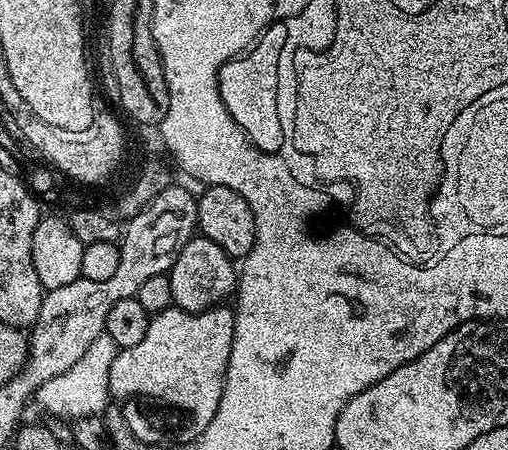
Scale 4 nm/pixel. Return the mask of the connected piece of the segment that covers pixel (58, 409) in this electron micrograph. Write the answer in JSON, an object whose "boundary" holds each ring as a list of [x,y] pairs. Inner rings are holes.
{"boundary":[[[102,334],[87,346],[87,354],[71,366],[71,370],[63,370],[55,378],[43,382],[39,386],[35,397],[35,404],[38,404],[49,416],[58,416],[61,420],[76,422],[85,416],[95,416],[104,413],[105,403],[111,400],[109,394],[109,375],[111,374],[111,362],[115,362],[118,349],[111,338]]]}

